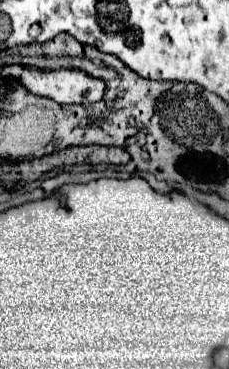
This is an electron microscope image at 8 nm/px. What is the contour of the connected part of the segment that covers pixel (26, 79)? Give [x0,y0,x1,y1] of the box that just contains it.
[19,67,105,105]

